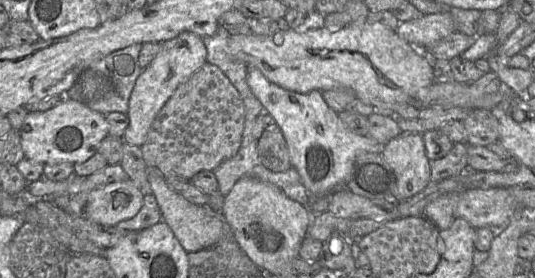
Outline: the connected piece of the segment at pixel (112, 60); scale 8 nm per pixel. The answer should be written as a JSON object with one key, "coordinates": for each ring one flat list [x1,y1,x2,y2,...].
{"coordinates":[[133,44,117,50,87,66,74,84,59,97,72,99,85,104,90,109,104,115,110,112,127,113,129,98,137,78,143,69,138,62,142,44]]}

